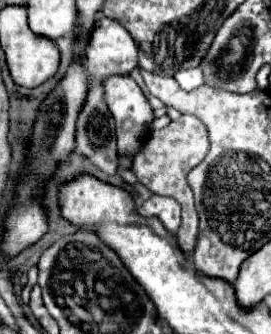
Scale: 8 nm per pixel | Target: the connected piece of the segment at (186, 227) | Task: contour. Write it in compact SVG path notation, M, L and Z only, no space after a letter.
M183 114L179 120L173 120L163 130L153 130L145 140L143 150L137 154L137 158L133 158L133 166L131 166L139 182L145 184L153 194L171 196L181 204L183 214L181 214L181 226L177 230L177 242L187 256L191 256L193 252L195 238L197 238L197 224L199 224L197 210L193 204L193 192L189 190L187 184L187 174L189 170L193 170L193 166L197 166L205 158L207 150L209 150L209 138L203 122L199 122L195 116Z

